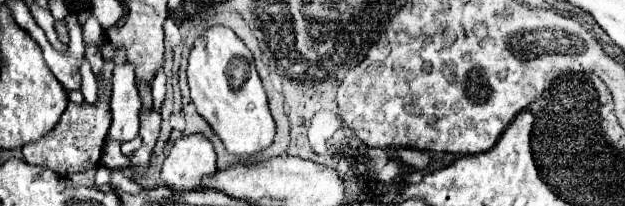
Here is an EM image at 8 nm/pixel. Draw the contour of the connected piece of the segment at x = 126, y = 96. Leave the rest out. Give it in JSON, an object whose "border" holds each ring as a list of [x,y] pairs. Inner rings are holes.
{"border":[[[105,31],[97,43],[105,61],[113,61],[113,75],[111,75],[111,113],[113,123],[109,127],[109,137],[117,141],[131,141],[139,133],[139,109],[141,97],[135,85],[135,71],[129,61],[123,57],[123,47],[113,45],[105,39]]]}

